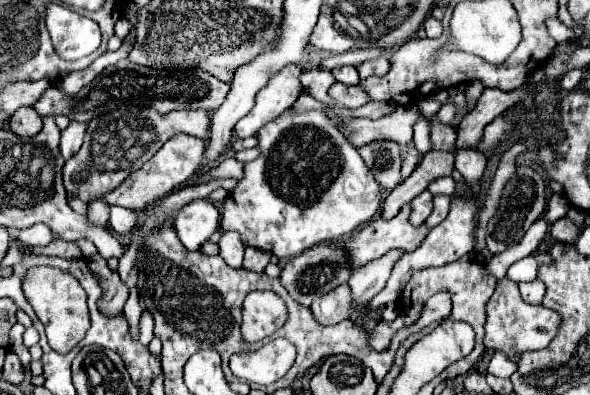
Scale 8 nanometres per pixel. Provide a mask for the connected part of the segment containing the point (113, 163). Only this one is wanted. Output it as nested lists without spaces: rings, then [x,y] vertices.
[[[119,109],[119,113],[101,115],[87,125],[83,147],[63,167],[63,185],[67,195],[89,203],[97,195],[113,191],[133,171],[141,169],[143,163],[147,163],[173,135],[185,133],[207,141],[209,125],[209,113],[203,109],[171,111],[167,115],[159,115],[155,109]]]

